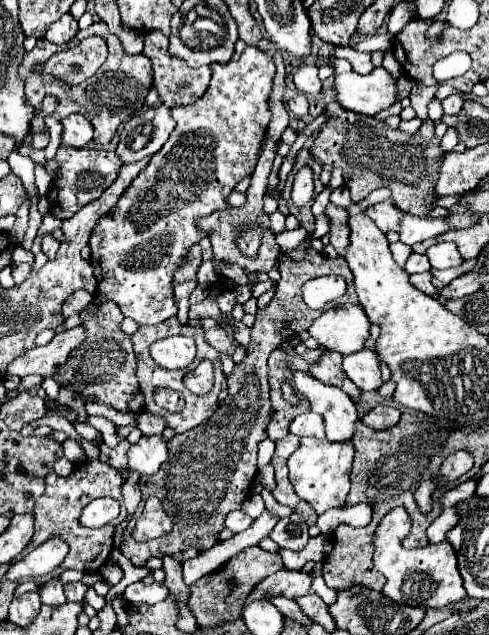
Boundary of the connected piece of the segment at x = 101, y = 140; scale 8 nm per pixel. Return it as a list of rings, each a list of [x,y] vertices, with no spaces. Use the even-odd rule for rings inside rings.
[[[104,22],[92,24],[86,30],[80,30],[78,36],[92,36],[92,34],[98,34],[98,36],[106,38],[110,52],[108,52],[106,62],[100,66],[100,70],[90,80],[84,80],[78,86],[66,86],[64,82],[50,80],[50,78],[44,78],[44,76],[36,76],[30,70],[32,68],[32,60],[46,60],[46,58],[50,58],[58,50],[65,50],[68,46],[71,48],[76,45],[77,38],[71,40],[69,45],[48,44],[48,40],[38,39],[36,48],[32,52],[24,54],[18,72],[20,72],[20,78],[24,78],[24,82],[26,82],[26,86],[24,86],[26,98],[36,108],[36,114],[42,112],[44,94],[54,94],[56,100],[58,100],[58,108],[54,112],[54,118],[64,120],[70,114],[82,114],[82,116],[86,116],[90,120],[90,124],[94,126],[94,142],[106,146],[114,138],[118,126],[122,122],[126,122],[130,116],[134,116],[136,112],[142,110],[146,94],[152,88],[152,66],[150,66],[150,60],[144,54],[136,54],[136,56],[124,54],[120,40],[108,30],[108,26]]]

